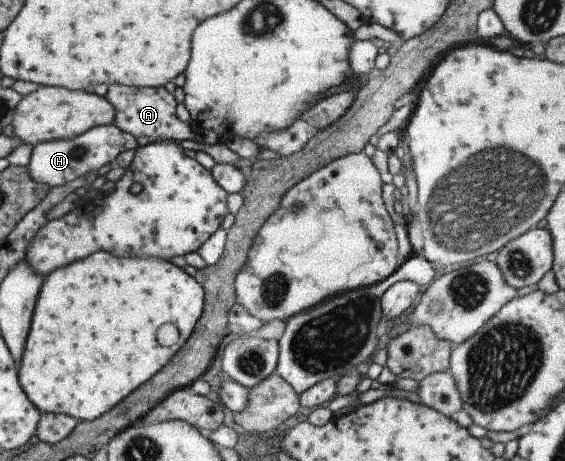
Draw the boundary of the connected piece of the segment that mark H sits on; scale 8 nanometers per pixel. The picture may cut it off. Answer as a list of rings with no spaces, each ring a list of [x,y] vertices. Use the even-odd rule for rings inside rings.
[[[112,124],[96,126],[70,139],[50,140],[36,144],[31,149],[26,169],[32,181],[53,188],[95,172],[105,165],[113,165],[119,153],[128,149],[135,150],[136,147],[135,138]]]

